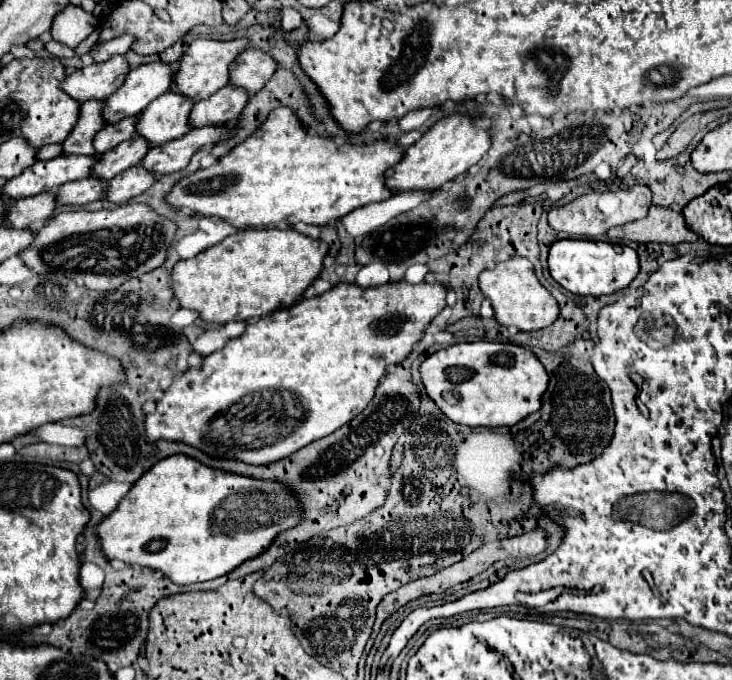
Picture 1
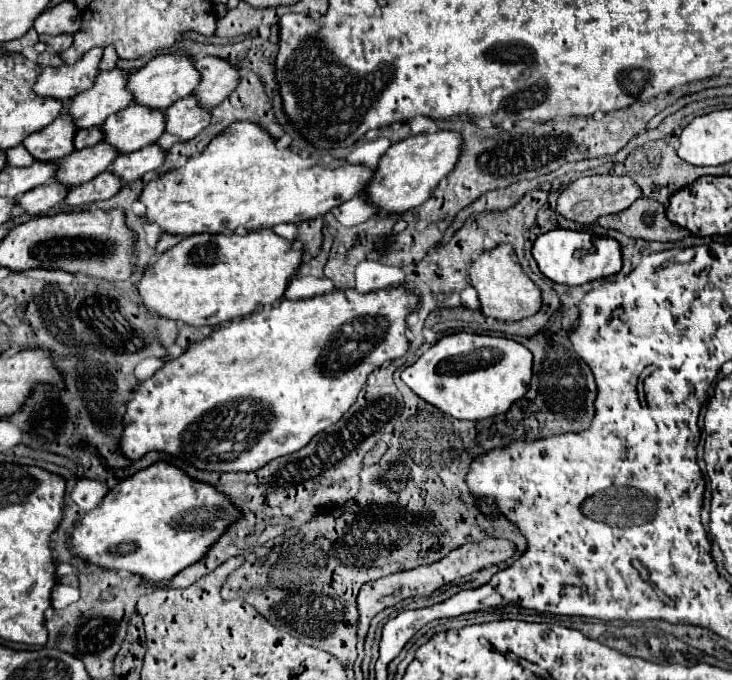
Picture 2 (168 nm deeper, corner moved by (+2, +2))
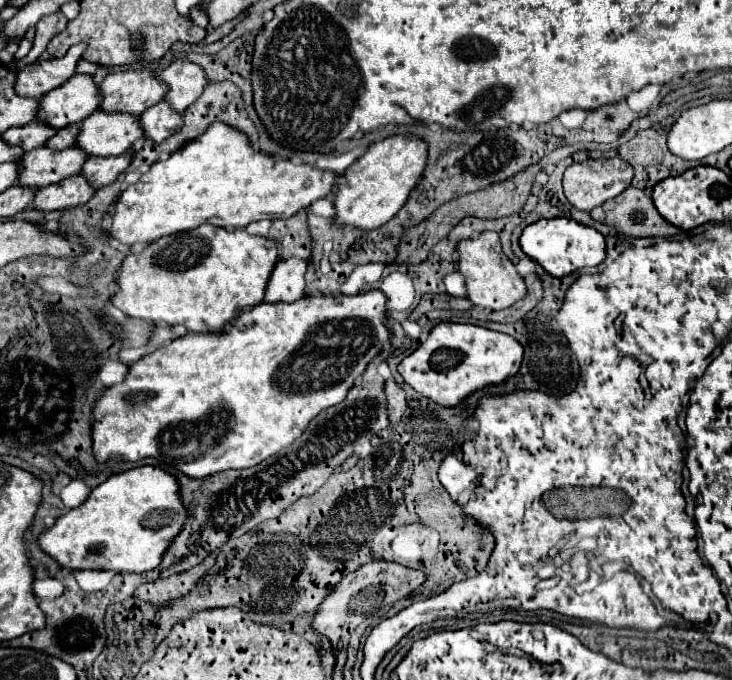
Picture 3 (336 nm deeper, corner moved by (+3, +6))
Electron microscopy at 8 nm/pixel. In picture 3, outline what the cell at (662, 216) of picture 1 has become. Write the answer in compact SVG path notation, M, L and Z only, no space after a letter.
M633 186L623 190L617 198L593 208L589 214L593 220L613 226L621 234L633 238L675 238L681 234L681 228L661 218L661 214L653 206L651 196Z

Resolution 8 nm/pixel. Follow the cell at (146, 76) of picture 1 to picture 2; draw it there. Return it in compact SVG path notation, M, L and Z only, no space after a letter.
M120 68L102 72L94 88L72 98L70 116L74 118L74 124L78 128L102 126L108 116L130 106L132 94L128 90L128 78L130 72Z

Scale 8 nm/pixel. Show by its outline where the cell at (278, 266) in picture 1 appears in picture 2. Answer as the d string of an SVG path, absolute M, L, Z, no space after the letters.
M270 228L252 230L252 232L246 232L244 236L238 236L238 234L194 234L194 236L184 238L180 244L176 244L176 246L170 248L168 252L164 252L162 258L160 258L156 264L152 264L156 276L152 276L152 278L142 278L142 280L138 282L138 292L140 292L140 296L142 296L144 306L146 306L148 310L154 310L154 312L160 314L160 316L166 316L166 318L172 318L172 320L178 320L178 322L186 322L186 324L190 324L190 326L212 326L212 328L218 328L218 326L224 324L224 322L242 319L264 306L272 306L272 304L276 304L278 300L282 300L282 298L284 298L284 292L286 292L286 288L288 288L290 278L296 274L296 270L298 270L300 264L302 264L302 256L304 256L304 250L292 248L290 240L286 240L286 238L278 236L278 234L274 234Z

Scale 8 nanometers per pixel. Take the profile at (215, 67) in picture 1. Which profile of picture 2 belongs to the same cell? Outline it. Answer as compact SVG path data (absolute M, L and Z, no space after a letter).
M174 52L174 54L158 54L154 56L144 68L134 72L128 80L128 88L134 94L134 102L150 106L150 108L166 108L174 102L190 96L196 86L200 84L202 76L194 66L194 58L188 52Z

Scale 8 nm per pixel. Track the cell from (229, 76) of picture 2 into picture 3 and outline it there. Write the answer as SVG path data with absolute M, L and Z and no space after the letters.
M175 60L165 70L155 70L155 76L167 86L163 100L179 114L183 114L201 96L207 82L203 70L189 60Z

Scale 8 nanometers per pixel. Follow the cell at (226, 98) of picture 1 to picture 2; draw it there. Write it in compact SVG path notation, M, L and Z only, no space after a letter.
M196 96L182 98L174 106L166 108L166 132L180 136L182 140L192 140L204 128L210 126L210 108L204 108Z

